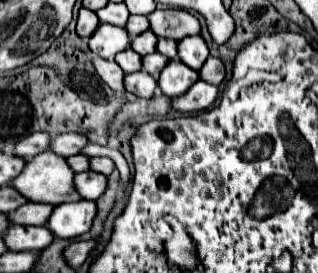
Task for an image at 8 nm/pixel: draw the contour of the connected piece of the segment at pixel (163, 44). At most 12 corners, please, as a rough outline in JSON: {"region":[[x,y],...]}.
{"region":[[159,39],[157,51],[177,59],[177,41]]}

